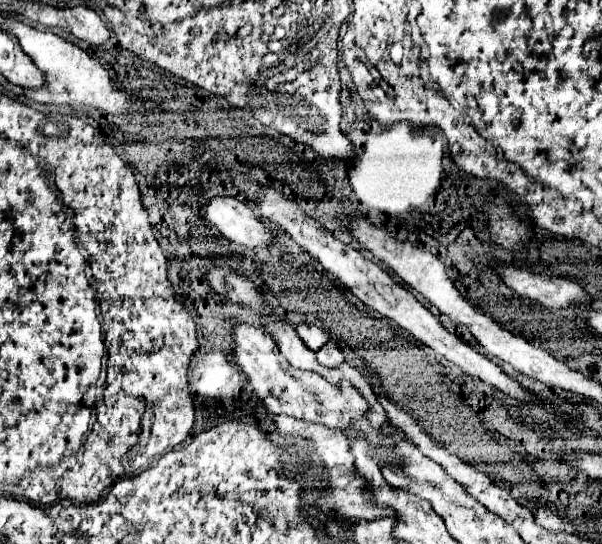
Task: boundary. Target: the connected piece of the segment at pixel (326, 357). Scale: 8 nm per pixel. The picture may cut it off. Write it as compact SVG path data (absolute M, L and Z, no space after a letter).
M326 343L326 345L316 353L316 357L318 357L318 361L320 361L322 365L328 365L328 367L336 367L336 365L340 365L340 363L346 359L344 351L342 351L336 343Z

